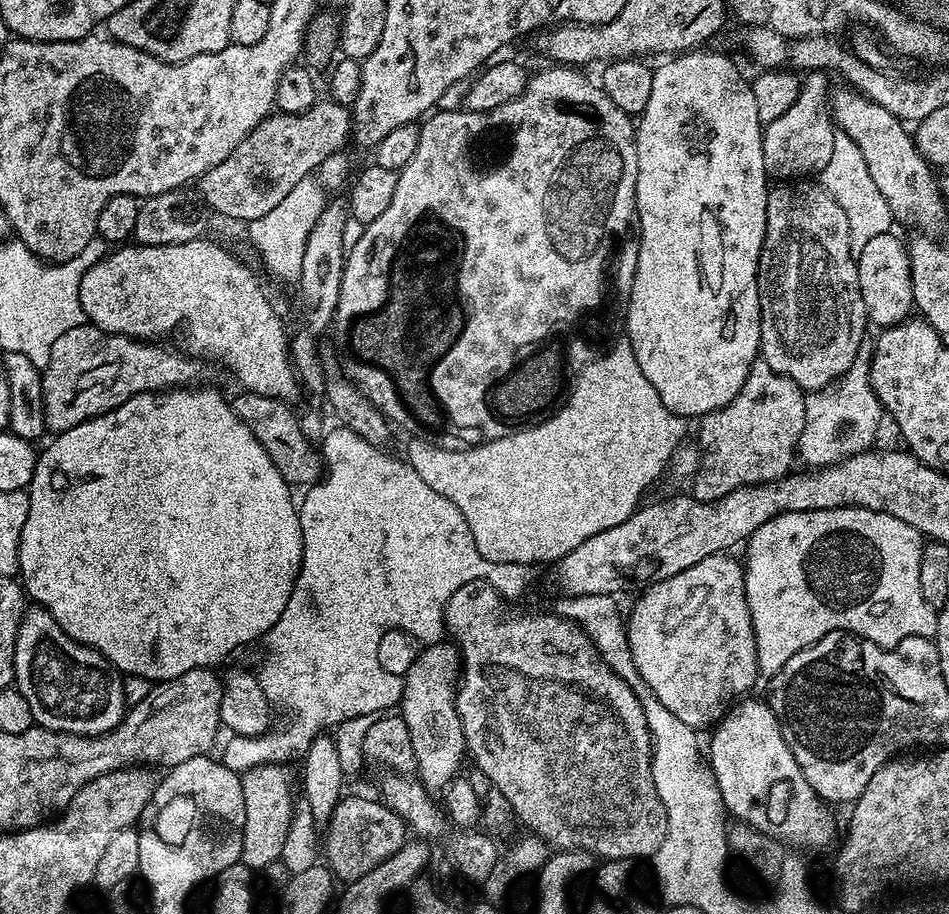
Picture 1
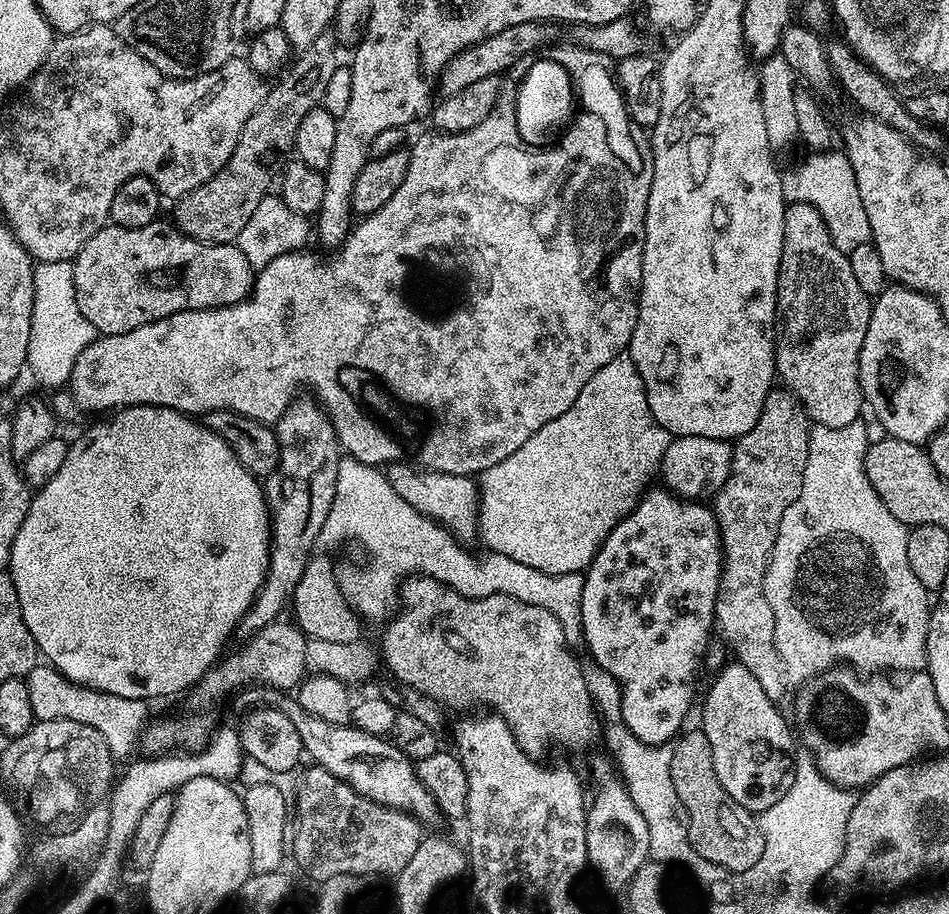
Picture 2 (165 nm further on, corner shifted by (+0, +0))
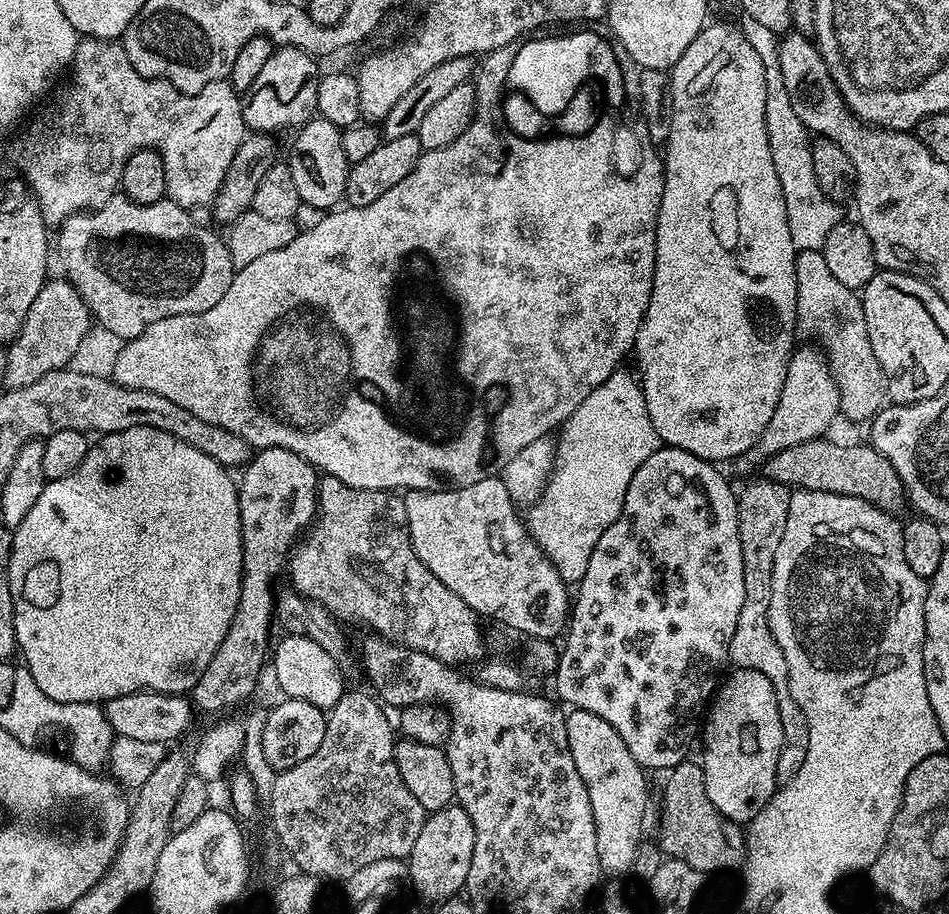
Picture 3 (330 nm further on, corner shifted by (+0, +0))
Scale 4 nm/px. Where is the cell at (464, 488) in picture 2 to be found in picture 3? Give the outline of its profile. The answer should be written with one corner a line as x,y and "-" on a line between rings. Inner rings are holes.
489,474
482,482
474,482
465,488
449,487
447,490
433,490
431,492
426,490
405,491
403,498
406,506
408,536
412,539
414,554
418,554
422,566
426,566
426,570
430,570
430,574
434,574
434,578
438,578
438,582
442,582
442,586
454,590
454,594
458,594
458,598
462,598
462,602
466,602
466,606
470,606
470,610
474,610
477,617
483,618
485,621
487,621
486,619
497,620
498,623
505,624
506,627
513,628
514,631
521,632
522,635
528,636
527,638
532,640
555,641
565,631
570,619
569,585
564,583
563,578
558,574
558,570
550,562
550,558
546,558
544,551
532,541
532,536
527,530
521,513
520,516
516,513
519,512
518,505
510,498
503,479
499,475

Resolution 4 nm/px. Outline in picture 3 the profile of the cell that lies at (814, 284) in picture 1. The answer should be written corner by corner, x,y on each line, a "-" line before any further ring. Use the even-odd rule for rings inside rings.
797,251
796,254
796,330
801,337
813,336
820,340
819,347
827,357
829,370
837,384
840,395
839,415
848,420
865,420
871,422
889,403
888,383
882,374
882,366
878,366
878,358
874,358
874,346
870,346
870,338
866,330
866,314
864,301
853,289
842,286
838,278
834,278
830,266
826,266
823,251

